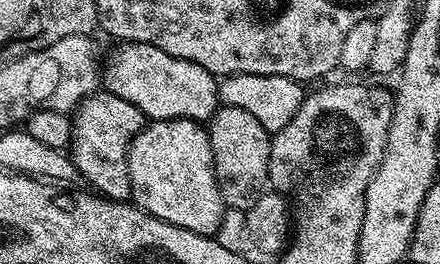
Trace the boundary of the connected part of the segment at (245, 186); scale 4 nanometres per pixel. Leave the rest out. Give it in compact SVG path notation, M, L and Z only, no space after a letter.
M220 105L209 120L211 151L215 165L215 179L224 203L230 209L248 211L264 193L269 179L269 156L272 135L245 108Z

